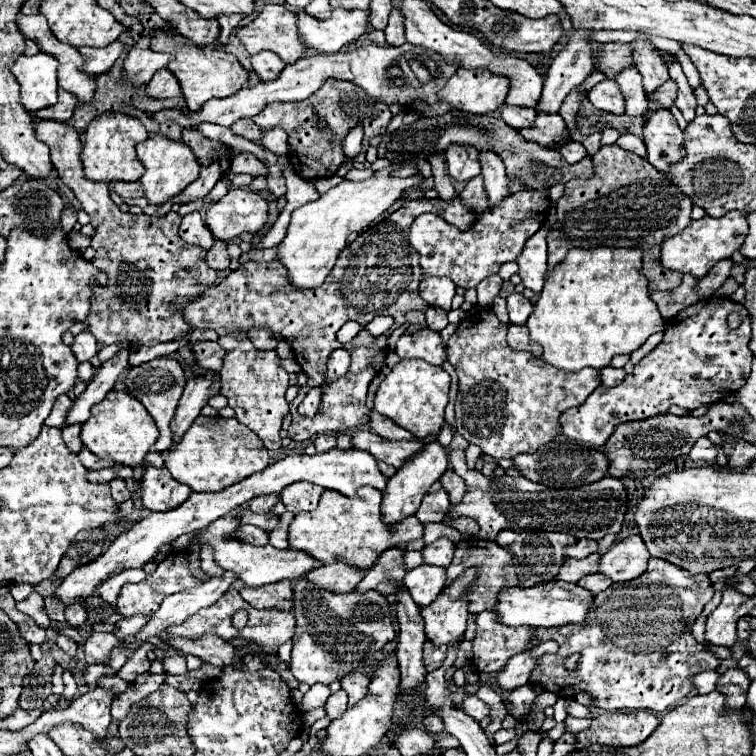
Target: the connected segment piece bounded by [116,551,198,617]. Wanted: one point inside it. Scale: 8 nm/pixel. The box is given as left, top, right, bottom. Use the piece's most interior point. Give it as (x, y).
(172, 575)

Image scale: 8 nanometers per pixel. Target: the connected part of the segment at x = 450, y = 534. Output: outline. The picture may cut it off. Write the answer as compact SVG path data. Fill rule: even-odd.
M428 523L428 525L424 525L424 541L426 541L426 545L436 541L438 537L447 537L455 544L462 540L461 533L458 530L444 525L444 523Z

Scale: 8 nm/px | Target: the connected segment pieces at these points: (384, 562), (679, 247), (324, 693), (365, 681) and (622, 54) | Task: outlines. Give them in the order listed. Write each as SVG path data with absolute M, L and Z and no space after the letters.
M392 547L392 549L386 549L376 561L376 565L366 571L366 577L358 583L356 591L364 593L370 589L376 589L384 595L390 595L402 587L404 575L406 575L404 551L398 547Z
M738 211L724 215L720 219L704 215L698 221L692 221L684 231L680 231L678 235L666 239L662 243L662 255L660 261L664 267L668 269L676 269L680 273L692 273L696 279L704 277L718 261L722 259L730 259L734 251L740 249L740 245L744 243L744 237L748 233L748 221L746 221L746 213Z
M316 683L316 685L312 685L312 687L308 689L308 693L304 693L304 697L302 697L302 701L298 703L298 707L301 705L303 712L316 709L316 707L322 707L322 705L326 703L328 695L330 695L330 689L328 689L328 685Z
M348 673L346 677L342 677L342 689L348 693L348 705L356 705L360 699L366 697L368 693L368 685L370 685L370 679L362 673Z
M604 43L604 45L600 45L596 59L598 59L596 65L600 67L600 71L604 71L604 75L608 79L614 79L618 71L632 65L632 49L630 49L630 45Z

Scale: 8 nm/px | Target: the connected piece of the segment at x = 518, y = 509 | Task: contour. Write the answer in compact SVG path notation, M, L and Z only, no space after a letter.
M454 449L450 451L450 465L452 469L464 477L466 481L466 495L460 505L450 507L450 515L466 515L478 521L480 525L480 539L494 541L498 531L512 529L512 531L558 531L574 535L576 539L602 539L608 533L620 533L624 515L628 511L628 497L626 487L616 477L604 477L596 483L582 485L576 489L552 489L542 483L534 483L526 477L510 477L510 475L492 475L484 477L480 471L472 471L466 467L464 451Z

